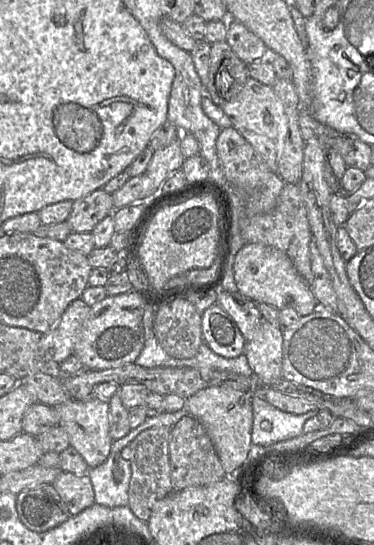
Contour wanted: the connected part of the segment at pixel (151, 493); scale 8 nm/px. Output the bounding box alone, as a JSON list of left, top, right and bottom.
[121,426,174,522]

